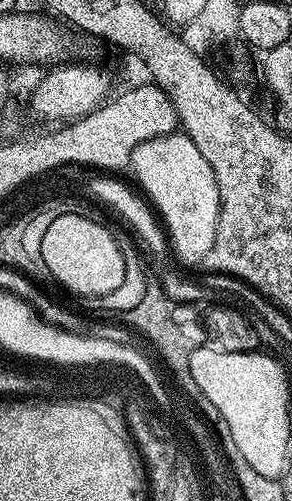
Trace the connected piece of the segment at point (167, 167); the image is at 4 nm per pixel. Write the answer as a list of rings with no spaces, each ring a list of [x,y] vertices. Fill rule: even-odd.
[[[181,131],[169,133],[167,137],[157,137],[136,147],[129,168],[134,169],[139,185],[137,188],[156,210],[168,234],[173,256],[178,256],[186,265],[205,262],[216,239],[220,191],[216,187],[216,175],[212,167],[208,167],[208,159],[200,155],[196,143],[192,143],[192,139]]]

